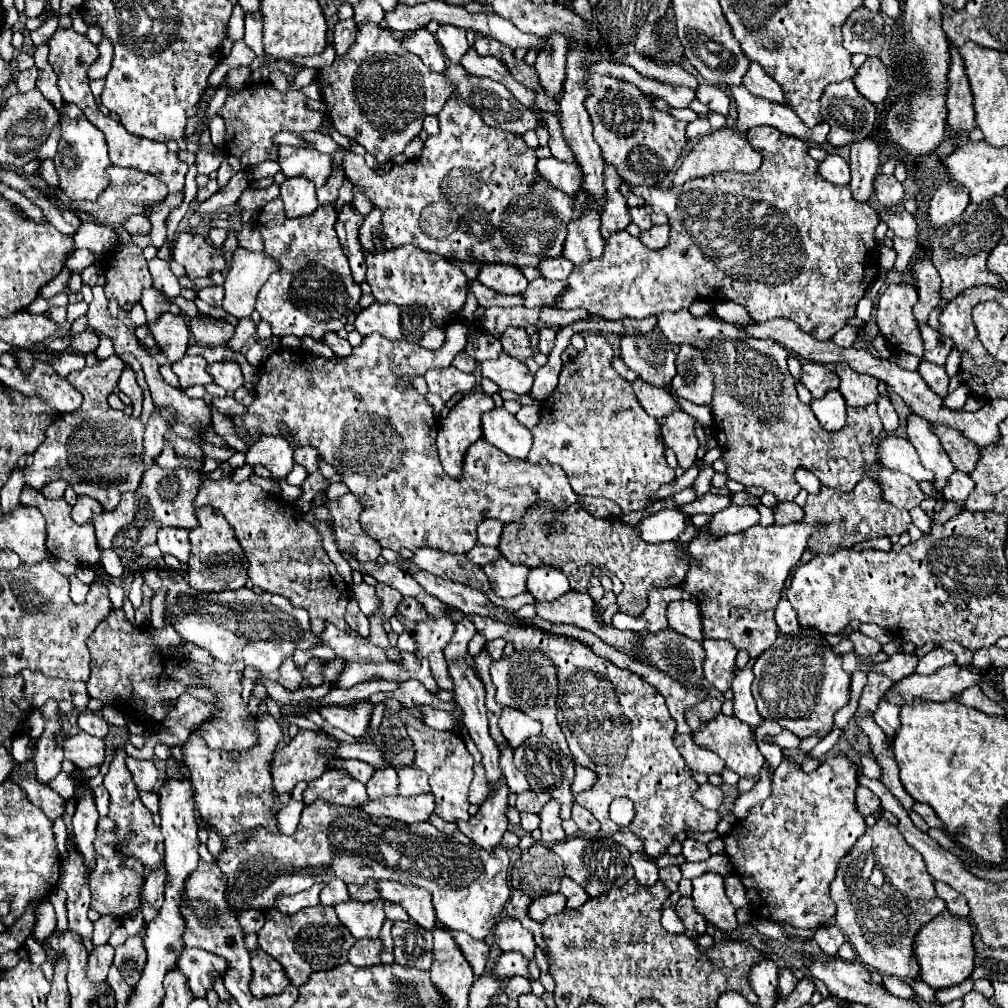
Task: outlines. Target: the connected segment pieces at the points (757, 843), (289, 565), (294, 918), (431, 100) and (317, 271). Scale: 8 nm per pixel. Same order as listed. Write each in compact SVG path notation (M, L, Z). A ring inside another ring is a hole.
M842 754L826 758L820 768L810 774L802 772L800 762L784 758L774 770L772 794L752 806L748 816L738 820L738 824L734 824L734 828L722 836L724 852L730 858L734 872L742 880L746 896L760 918L772 920L776 924L788 922L794 928L814 928L828 922L836 914L836 904L830 898L828 886L836 876L842 856L852 850L856 840L866 830L864 818L854 808L854 790L858 788L856 770L856 764Z
M228 478L204 480L196 496L196 504L198 508L204 504L218 508L232 524L236 538L250 560L248 576L254 585L288 598L295 607L305 608L311 622L334 620L338 628L348 630L344 620L348 586L338 576L336 564L324 552L316 528L304 520L304 514L296 506L286 504L280 496L272 496L248 480L234 484Z
M322 904L302 908L300 912L290 916L278 912L276 908L270 908L266 910L266 924L258 932L260 948L282 964L290 984L294 986L302 986L304 982L308 982L312 972L330 970L338 964L348 962L348 950L354 946L354 942L354 936L350 936L350 932L342 928L338 916L334 916L334 908Z
M358 24L354 48L350 48L346 56L336 56L330 66L320 68L316 72L316 82L320 86L330 124L342 136L348 136L356 144L364 146L366 152L372 152L380 162L390 162L396 154L404 152L408 142L420 134L424 116L436 116L454 92L454 84L444 72L430 70L418 56L398 48L398 40L394 40L390 32L382 30L378 24Z
M276 198L260 210L256 226L266 244L264 252L282 264L282 268L262 286L256 300L256 310L262 320L272 326L274 336L282 338L294 334L298 338L310 336L322 340L326 332L342 330L348 324L348 316L358 306L362 290L350 276L348 258L338 244L334 224L336 210L332 206L318 208L310 216L288 218L282 200Z

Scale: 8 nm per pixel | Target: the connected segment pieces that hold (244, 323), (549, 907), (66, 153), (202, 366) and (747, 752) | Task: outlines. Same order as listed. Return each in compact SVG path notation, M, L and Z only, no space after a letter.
M252 318L240 320L235 328L235 334L232 336L232 340L228 342L228 348L232 352L240 352L242 346L248 342L248 338L254 337L254 332L256 332L256 324L252 322Z
M554 892L554 894L546 894L546 896L540 896L540 898L532 900L530 916L534 920L542 922L546 916L564 912L564 908L566 908L566 898L560 892Z
M64 104L60 112L62 122L62 138L58 142L58 152L54 156L54 164L60 178L60 190L70 200L96 200L102 190L110 186L110 178L106 168L112 166L108 158L108 148L102 132L72 104Z
M188 354L180 362L172 364L172 370L178 376L182 390L186 390L194 384L210 384L212 376L206 372L206 368L208 368L208 364L204 358L188 356Z
M718 714L714 720L710 720L710 724L706 724L706 728L702 728L702 732L694 734L694 742L718 754L724 760L724 768L736 772L740 778L754 778L764 766L764 756L758 750L752 728L746 722L738 720L736 716Z

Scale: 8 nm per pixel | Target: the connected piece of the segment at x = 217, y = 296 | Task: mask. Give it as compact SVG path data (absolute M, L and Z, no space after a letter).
M222 286L202 288L202 290L198 290L198 298L200 298L200 300L204 300L206 304L210 304L210 306L220 306L220 304L222 304L222 298L224 298Z

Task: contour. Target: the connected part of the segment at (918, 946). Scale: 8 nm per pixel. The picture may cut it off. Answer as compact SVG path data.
M944 910L938 914L938 920L930 920L930 924L922 926L922 930L916 936L914 942L914 952L920 964L920 978L930 986L930 988L948 988L964 982L970 978L974 970L974 928L968 922L968 918L960 918Z

